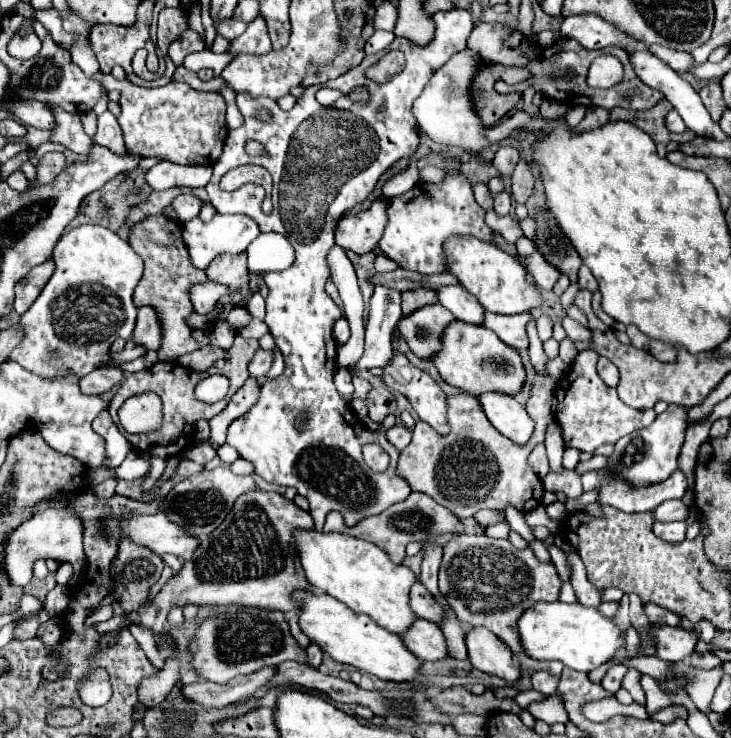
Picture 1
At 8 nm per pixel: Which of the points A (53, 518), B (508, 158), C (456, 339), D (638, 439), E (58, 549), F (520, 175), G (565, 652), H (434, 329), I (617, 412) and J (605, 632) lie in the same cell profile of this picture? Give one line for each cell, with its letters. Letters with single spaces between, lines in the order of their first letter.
A E
B
C
D
F
G J
H
I

